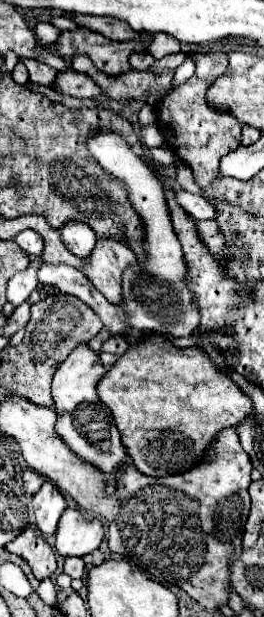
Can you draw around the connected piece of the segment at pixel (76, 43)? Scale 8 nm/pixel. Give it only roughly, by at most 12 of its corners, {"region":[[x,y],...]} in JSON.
{"region":[[88,27],[62,31],[64,59],[88,55],[110,77],[130,69],[142,43],[112,41]]}

